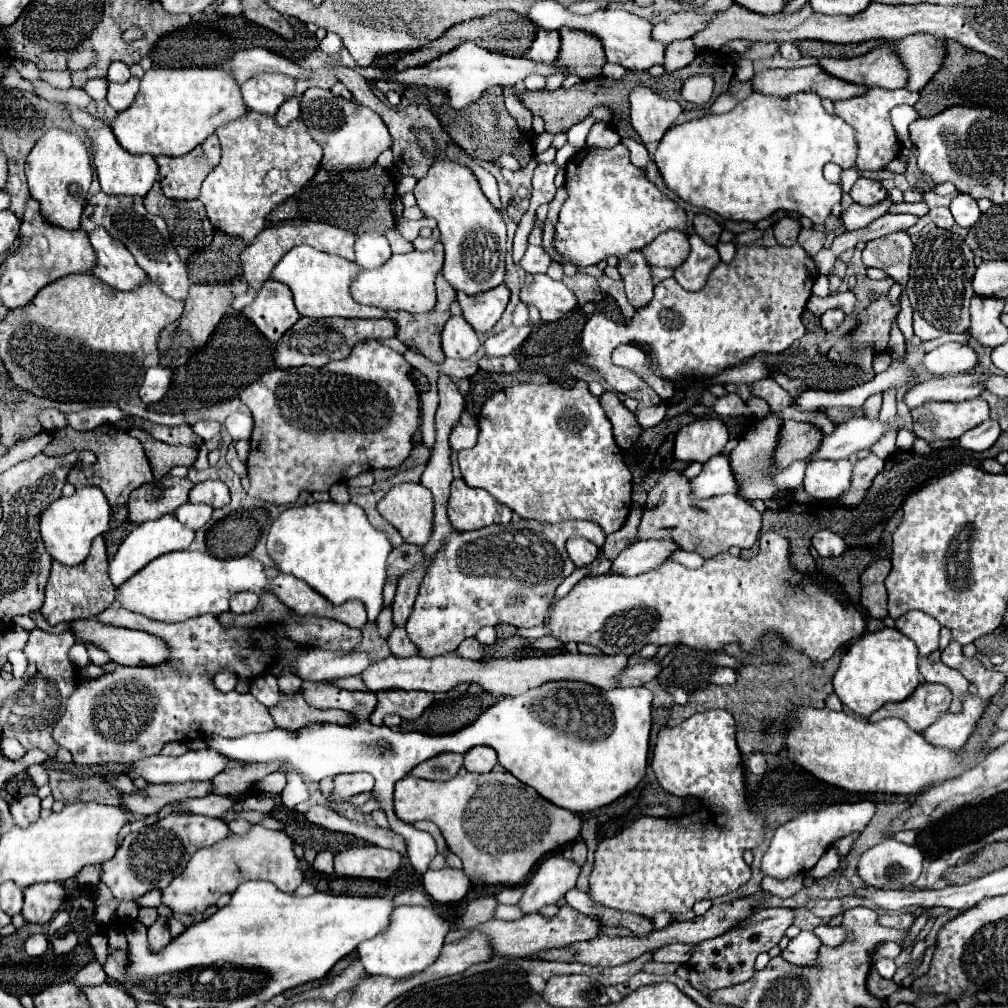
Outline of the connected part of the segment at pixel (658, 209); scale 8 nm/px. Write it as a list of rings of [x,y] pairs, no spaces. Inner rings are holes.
[[[616,144],[614,148],[582,148],[574,158],[566,164],[566,188],[568,198],[562,204],[560,218],[556,224],[554,234],[554,248],[556,252],[570,264],[578,268],[586,268],[590,264],[598,264],[600,260],[606,260],[608,256],[616,256],[622,260],[626,254],[634,250],[642,250],[646,244],[650,244],[658,234],[668,230],[680,230],[688,234],[686,224],[686,212],[682,206],[678,206],[674,200],[666,198],[648,178],[642,168],[636,168],[628,160],[628,148],[624,144]]]

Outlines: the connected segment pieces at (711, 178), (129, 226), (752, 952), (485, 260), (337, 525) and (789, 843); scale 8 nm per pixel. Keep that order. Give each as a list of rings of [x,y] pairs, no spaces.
[[[752,92],[730,112],[706,114],[668,128],[654,152],[654,164],[658,166],[668,188],[674,190],[684,202],[708,208],[724,220],[758,222],[778,210],[794,210],[810,218],[814,226],[822,226],[830,216],[832,206],[838,204],[842,196],[840,186],[828,182],[822,168],[828,162],[852,168],[856,164],[856,150],[858,146],[852,126],[838,116],[830,116],[822,108],[818,94],[800,92],[780,98]]]
[[[96,192],[88,200],[88,204],[82,212],[82,228],[86,232],[92,232],[98,226],[104,226],[112,238],[122,242],[132,252],[138,266],[148,274],[148,278],[156,286],[160,286],[160,290],[166,296],[180,300],[180,302],[184,302],[188,298],[188,288],[190,288],[188,268],[180,260],[180,256],[176,254],[176,250],[170,242],[166,222],[160,216],[146,212],[140,196],[108,196],[104,192]]]
[[[764,908],[758,910],[756,916],[748,918],[748,922],[742,922],[736,926],[736,930],[728,930],[728,934],[722,934],[720,938],[712,938],[708,942],[700,942],[700,946],[694,948],[692,958],[686,964],[686,970],[690,974],[690,984],[708,994],[712,990],[728,988],[740,982],[746,982],[754,976],[754,960],[760,952],[768,952],[774,948],[782,936],[786,934],[788,926],[792,926],[796,920],[794,910],[788,908]]]
[[[446,156],[438,158],[432,162],[428,174],[418,180],[414,196],[424,216],[438,222],[440,242],[446,250],[442,274],[454,290],[480,294],[504,282],[506,224],[500,210],[484,196],[480,182],[470,168],[448,160]]]
[[[314,502],[304,506],[290,506],[286,508],[270,526],[268,532],[268,556],[274,560],[280,572],[292,574],[306,584],[310,584],[316,592],[328,598],[332,604],[342,604],[348,600],[362,600],[368,610],[368,622],[374,624],[380,610],[382,610],[382,588],[386,582],[386,558],[392,550],[386,534],[382,530],[372,528],[364,510],[354,504],[338,504],[338,502]]]
[[[862,800],[856,804],[832,804],[818,812],[800,814],[798,818],[790,820],[788,824],[776,830],[776,834],[772,836],[770,848],[762,858],[760,870],[766,876],[780,878],[780,880],[798,872],[808,872],[818,862],[818,858],[828,850],[828,846],[848,836],[850,832],[862,832],[870,824],[874,814],[876,814],[876,804],[870,800]]]

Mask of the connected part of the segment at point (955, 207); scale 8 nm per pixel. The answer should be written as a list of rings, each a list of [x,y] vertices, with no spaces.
[[[958,194],[950,202],[950,210],[952,210],[956,224],[964,226],[964,228],[970,228],[980,218],[980,208],[978,208],[976,200],[970,198],[968,194]]]

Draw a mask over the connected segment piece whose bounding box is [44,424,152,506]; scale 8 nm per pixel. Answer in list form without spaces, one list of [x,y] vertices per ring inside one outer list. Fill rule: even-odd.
[[[112,424],[98,426],[96,430],[90,430],[90,432],[78,432],[74,428],[56,430],[54,440],[46,446],[44,452],[48,456],[58,456],[58,454],[68,454],[72,450],[90,450],[90,452],[94,452],[96,454],[96,464],[94,466],[73,468],[67,476],[67,482],[74,484],[76,488],[84,488],[84,486],[92,486],[92,484],[98,486],[112,506],[126,504],[128,494],[134,488],[152,482],[150,464],[148,464],[148,458],[146,458],[142,446],[140,446],[140,440],[132,438],[126,432],[118,432]]]

